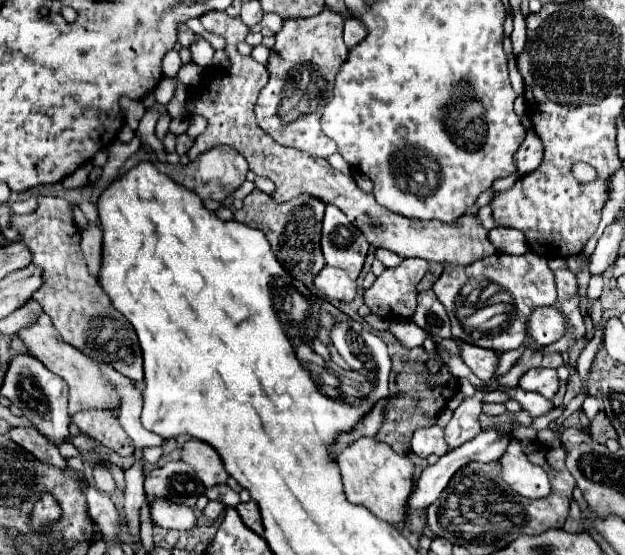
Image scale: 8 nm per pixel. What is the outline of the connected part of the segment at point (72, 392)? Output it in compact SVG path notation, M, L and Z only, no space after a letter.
M41 314L39 322L35 322L35 326L29 326L27 330L21 330L19 336L23 338L23 342L27 342L31 354L43 362L43 366L47 370L51 370L53 374L61 376L67 386L69 386L69 416L77 414L79 410L111 410L115 416L119 414L119 396L115 392L115 388L111 386L111 382L101 374L99 364L89 358L87 354L75 350L71 344L63 342L63 338L59 338L59 332L55 330L55 326L51 326L51 320L47 318L47 314Z

